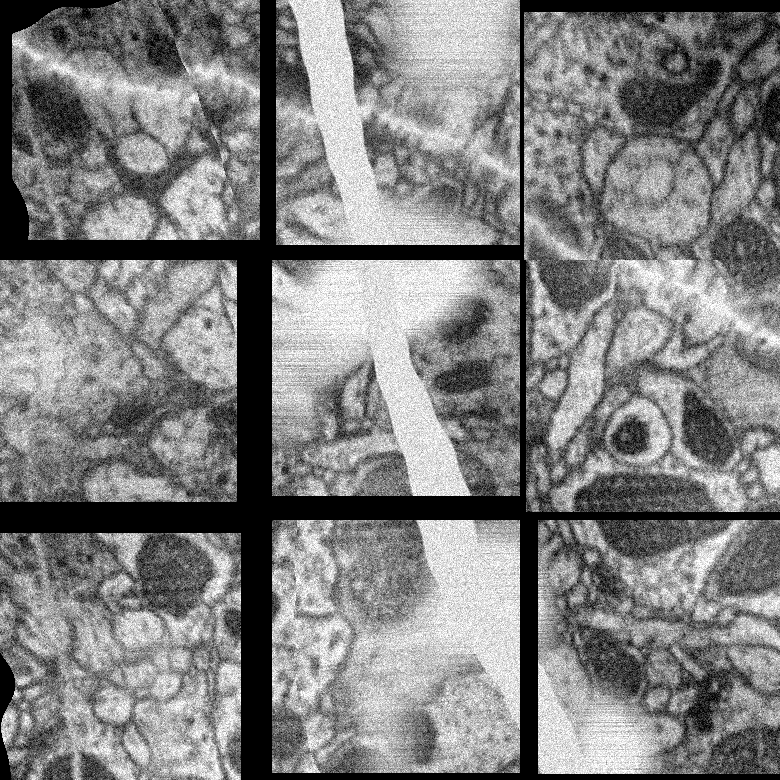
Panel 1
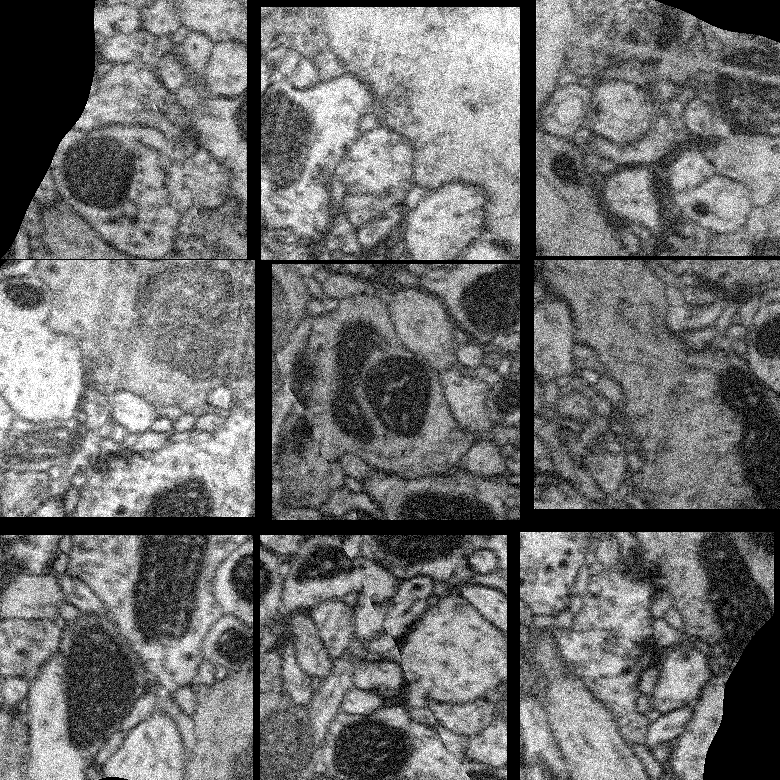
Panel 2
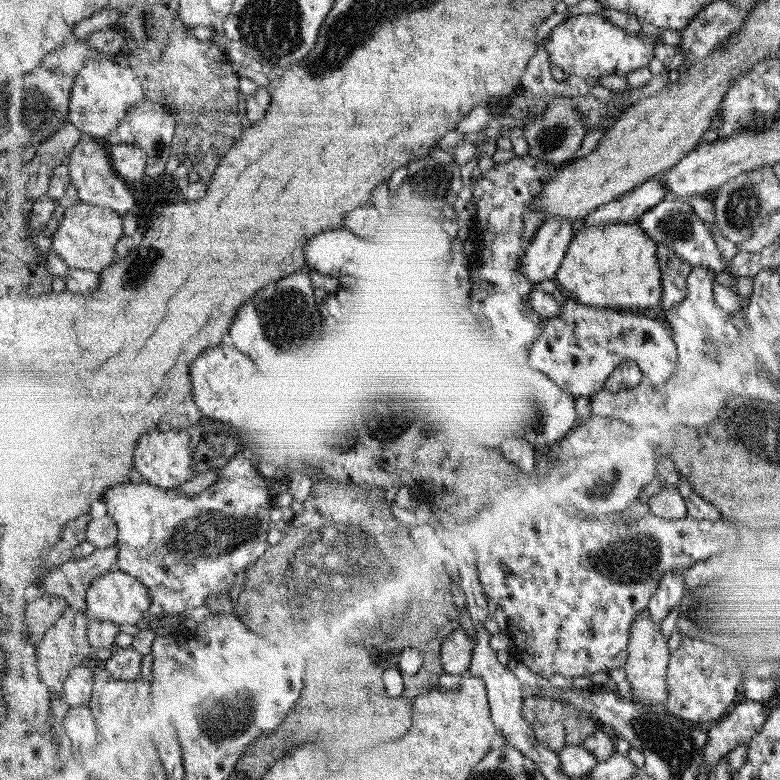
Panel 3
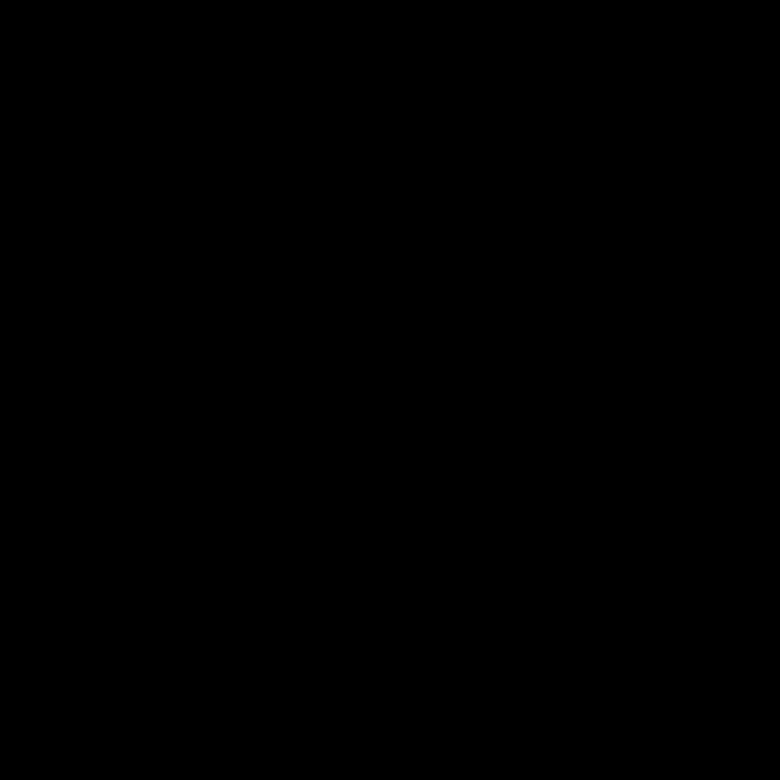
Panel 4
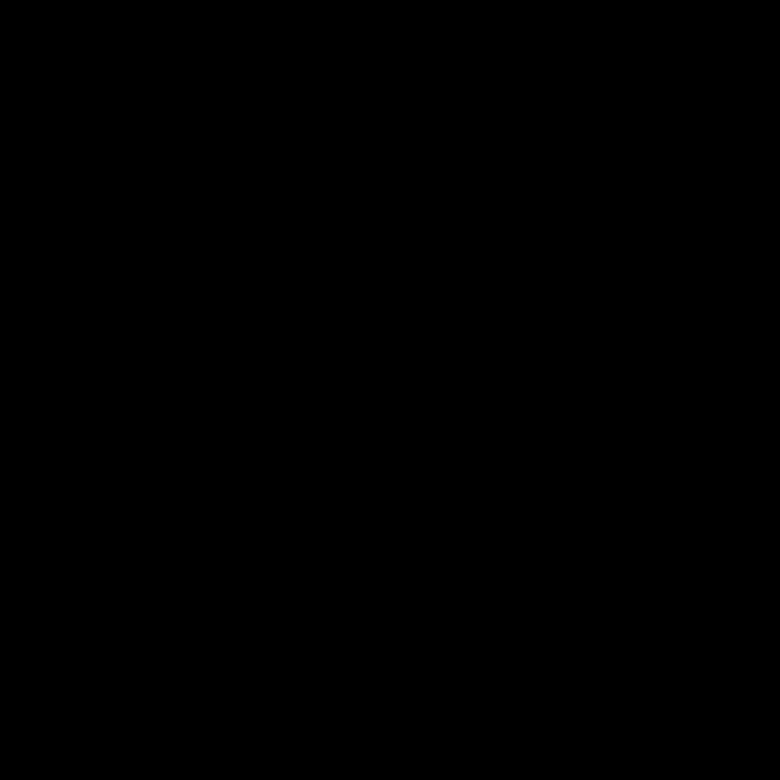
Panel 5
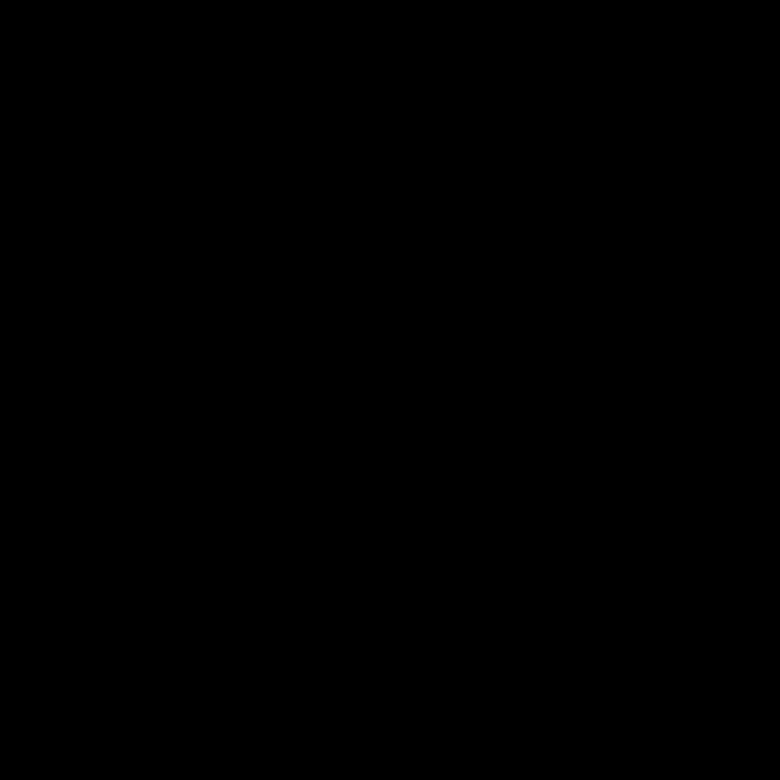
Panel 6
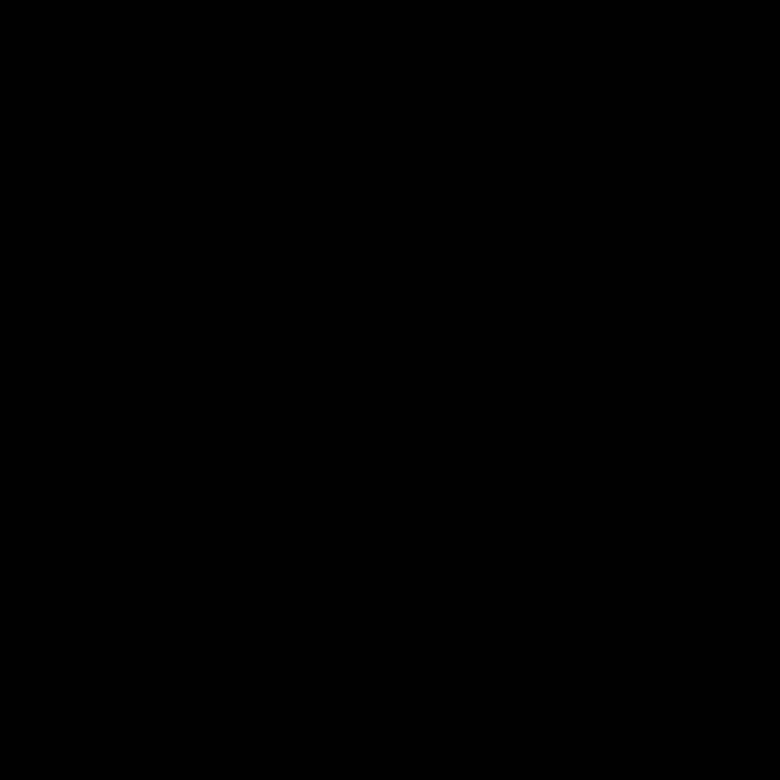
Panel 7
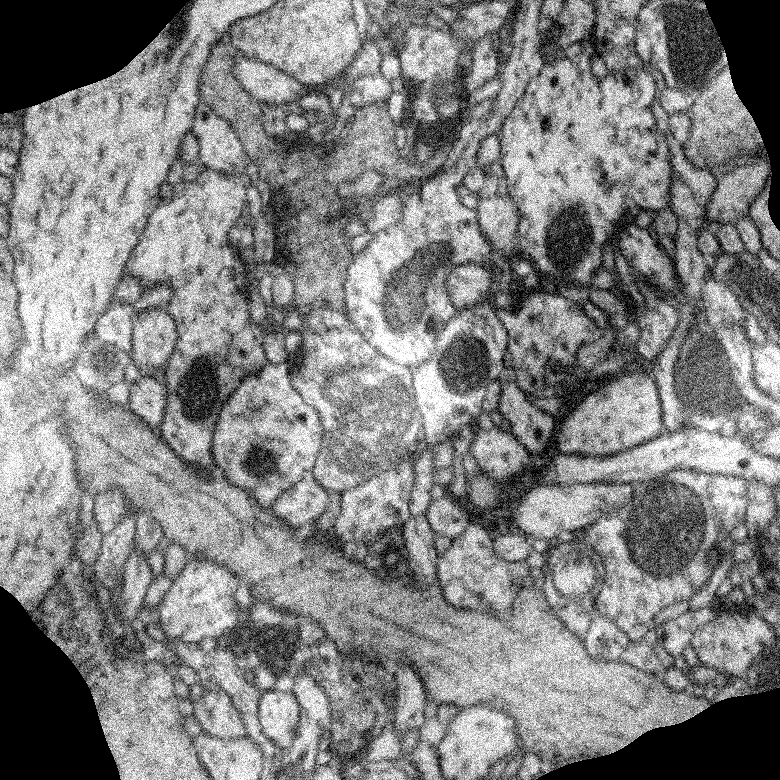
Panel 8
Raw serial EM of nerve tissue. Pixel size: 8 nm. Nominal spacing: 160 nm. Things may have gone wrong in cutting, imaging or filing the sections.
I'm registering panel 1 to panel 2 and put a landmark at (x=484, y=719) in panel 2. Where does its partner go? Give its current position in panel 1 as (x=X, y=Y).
(x=708, y=148)

